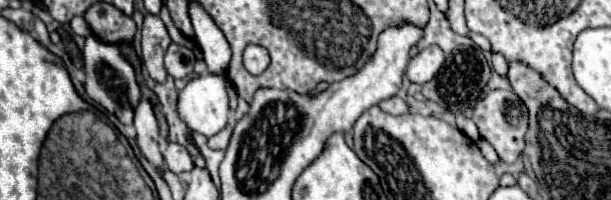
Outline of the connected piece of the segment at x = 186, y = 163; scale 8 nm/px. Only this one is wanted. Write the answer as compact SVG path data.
M170 142L168 148L166 148L166 152L164 152L164 160L166 160L168 170L172 170L174 174L190 172L190 170L194 168L192 156L190 156L190 152L188 152L182 144L174 144L174 142Z

